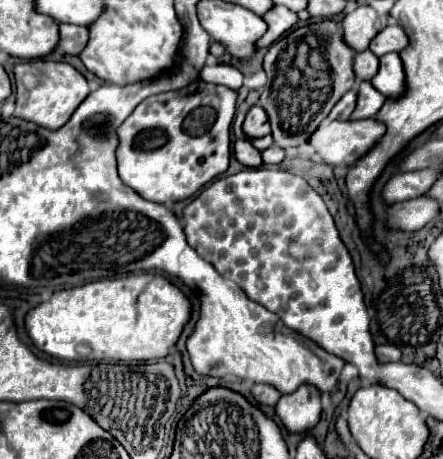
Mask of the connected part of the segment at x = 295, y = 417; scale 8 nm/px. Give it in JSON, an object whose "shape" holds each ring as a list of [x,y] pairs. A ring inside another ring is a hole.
{"shape":[[[300,386],[290,396],[282,396],[274,412],[288,432],[308,432],[320,420],[320,392],[314,386]]]}

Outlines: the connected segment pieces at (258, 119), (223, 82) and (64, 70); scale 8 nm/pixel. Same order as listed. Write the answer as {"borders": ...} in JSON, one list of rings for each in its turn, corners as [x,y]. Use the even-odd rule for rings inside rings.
{"borders":[[[[252,106],[246,114],[246,120],[242,124],[242,130],[244,134],[254,140],[254,138],[262,138],[266,134],[270,134],[270,122],[268,122],[268,116],[266,112],[260,108],[260,106]]],[[[208,62],[202,70],[200,70],[200,80],[210,82],[210,84],[220,84],[220,86],[228,86],[232,90],[238,90],[242,86],[242,72],[238,72],[232,64],[226,62]]],[[[28,60],[14,64],[14,80],[16,80],[16,108],[14,116],[30,120],[38,126],[58,130],[64,126],[74,110],[86,100],[90,88],[86,78],[70,64],[54,62],[54,60]],[[32,78],[32,84],[28,82]]]]}

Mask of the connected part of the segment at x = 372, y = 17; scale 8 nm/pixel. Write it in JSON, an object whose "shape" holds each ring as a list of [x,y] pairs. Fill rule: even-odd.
{"shape":[[[364,4],[344,14],[342,26],[344,26],[344,40],[350,42],[356,52],[362,52],[368,48],[370,40],[388,26],[388,18],[380,16],[376,10]]]}

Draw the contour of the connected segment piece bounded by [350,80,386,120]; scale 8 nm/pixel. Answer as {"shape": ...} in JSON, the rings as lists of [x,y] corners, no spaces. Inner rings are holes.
{"shape":[[[362,80],[358,84],[358,102],[356,102],[356,110],[352,112],[352,120],[362,120],[362,118],[374,118],[376,112],[382,108],[384,104],[384,96],[366,80]]]}

